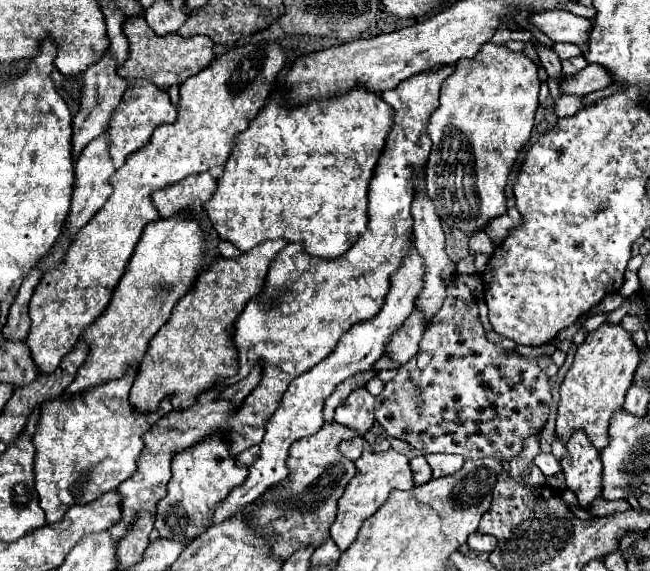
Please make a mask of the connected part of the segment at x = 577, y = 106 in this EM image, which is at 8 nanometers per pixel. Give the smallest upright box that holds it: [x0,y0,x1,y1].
[555,96,583,118]

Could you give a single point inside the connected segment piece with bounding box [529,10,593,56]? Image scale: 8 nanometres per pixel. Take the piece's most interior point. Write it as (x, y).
(561, 26)

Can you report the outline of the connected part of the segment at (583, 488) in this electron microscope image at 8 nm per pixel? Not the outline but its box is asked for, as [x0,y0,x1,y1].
[561,430,601,508]

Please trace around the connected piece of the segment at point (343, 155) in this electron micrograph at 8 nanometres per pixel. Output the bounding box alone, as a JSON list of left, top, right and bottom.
[205,88,393,260]

